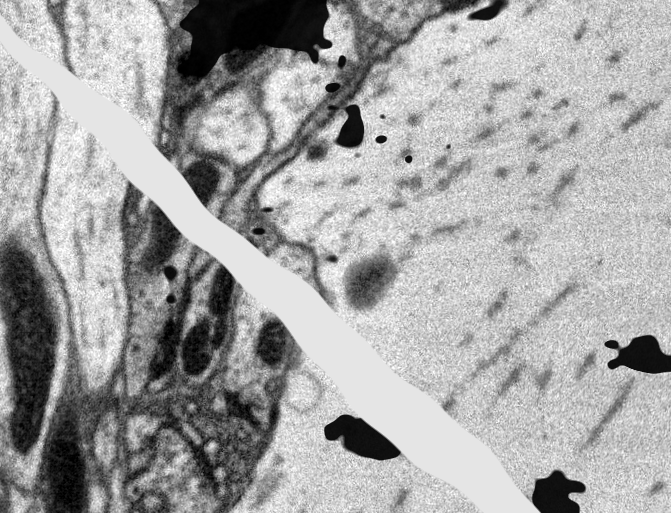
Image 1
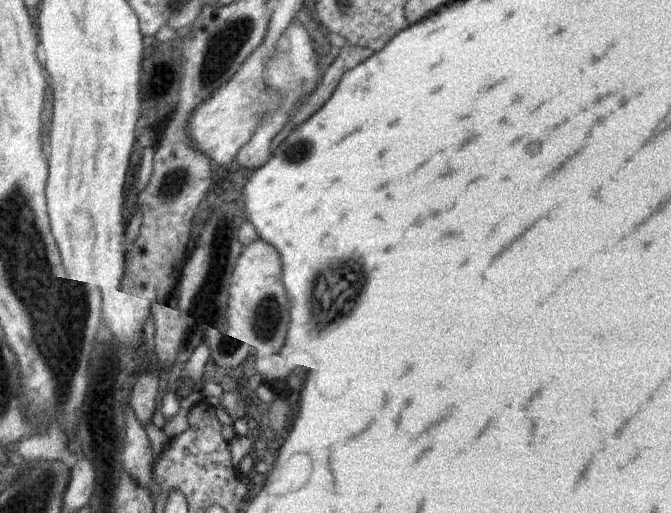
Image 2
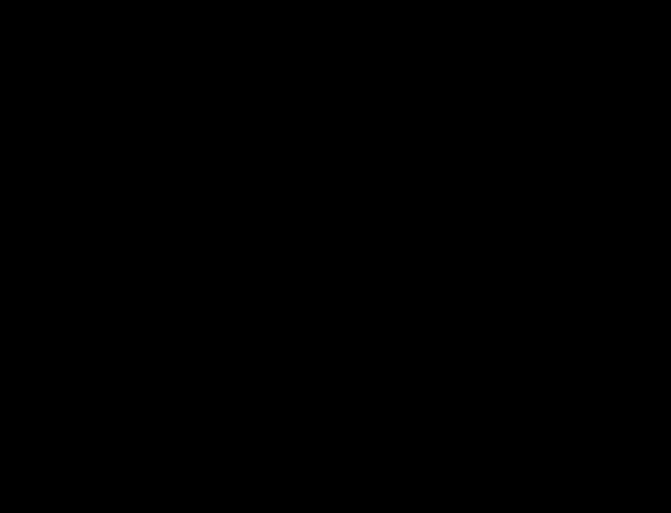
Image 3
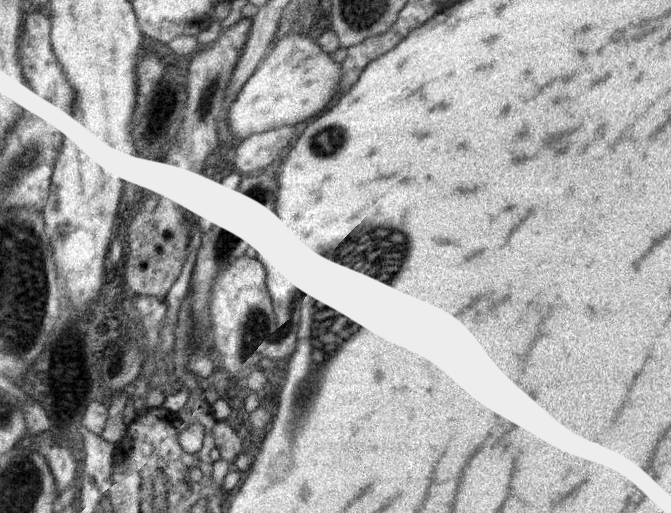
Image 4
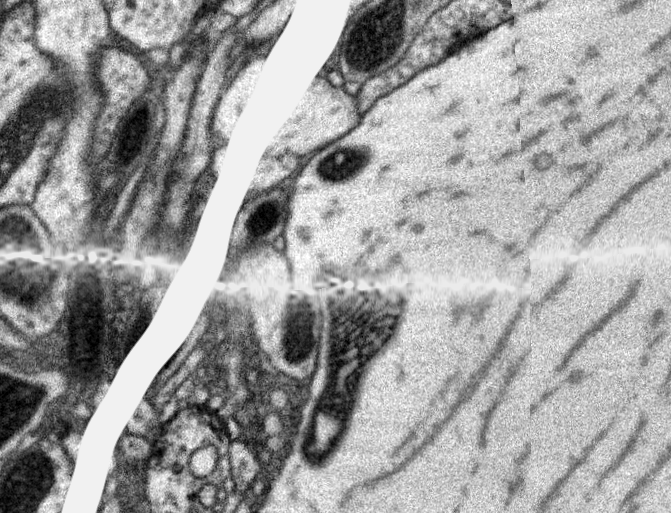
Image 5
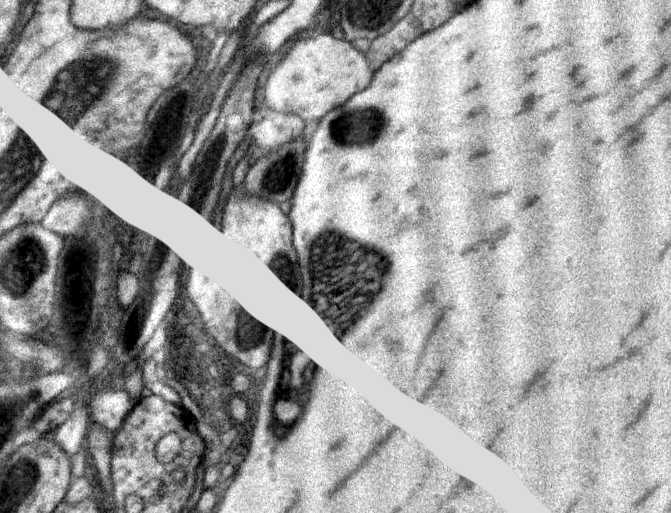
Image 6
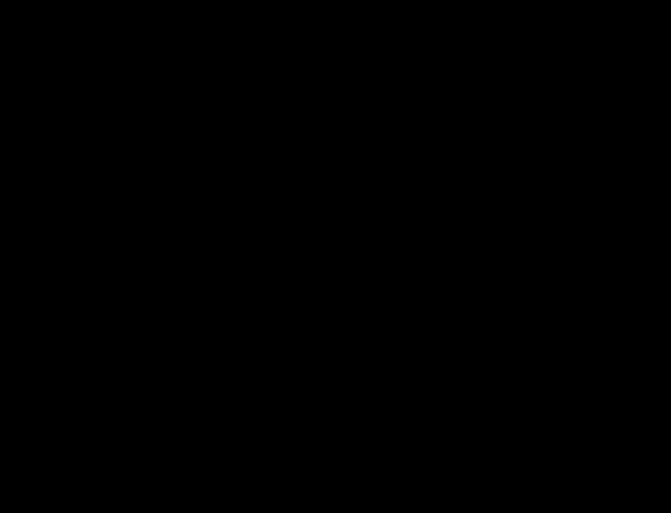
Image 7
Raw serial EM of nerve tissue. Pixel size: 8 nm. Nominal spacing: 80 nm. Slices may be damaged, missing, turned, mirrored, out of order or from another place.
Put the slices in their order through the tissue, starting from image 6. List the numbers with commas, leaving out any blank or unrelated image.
6, 5, 4, 2, 1

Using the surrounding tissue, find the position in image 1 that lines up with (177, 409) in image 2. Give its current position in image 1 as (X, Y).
(143, 425)

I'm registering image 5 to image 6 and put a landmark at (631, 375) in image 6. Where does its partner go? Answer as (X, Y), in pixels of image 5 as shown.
(635, 378)

